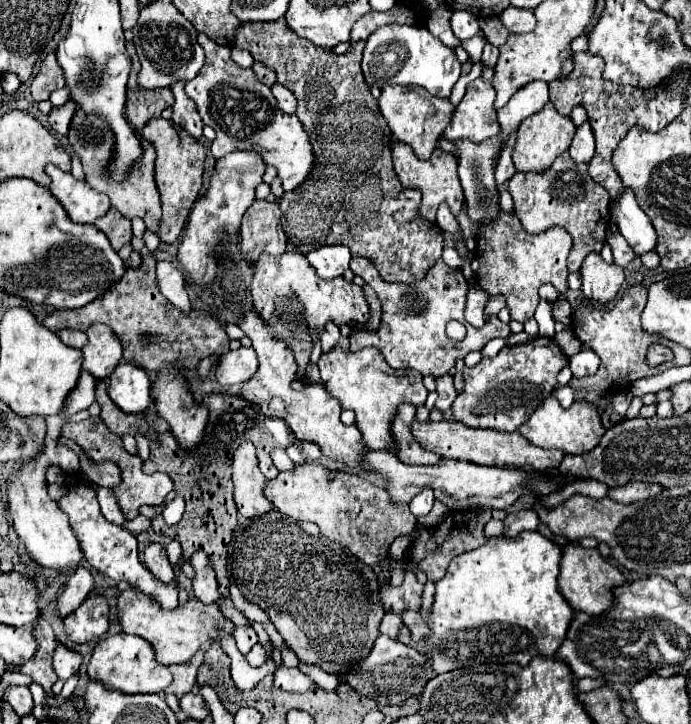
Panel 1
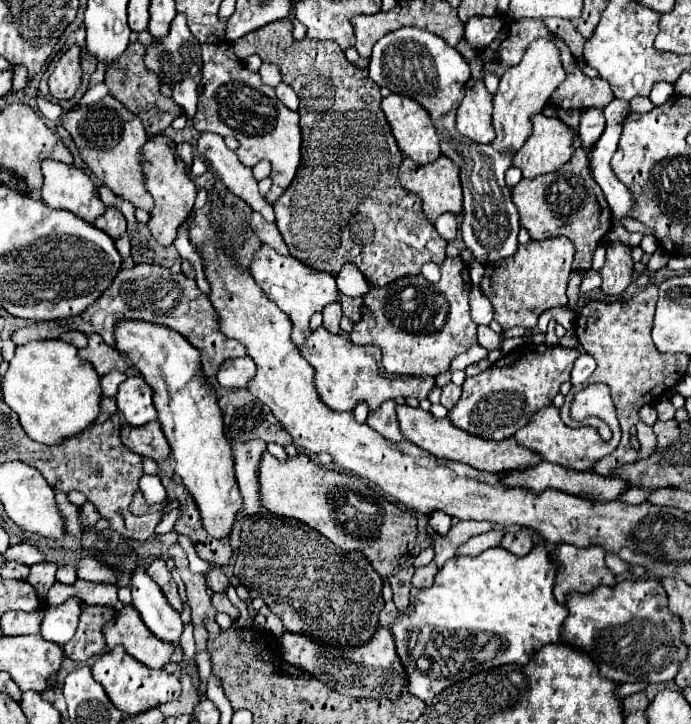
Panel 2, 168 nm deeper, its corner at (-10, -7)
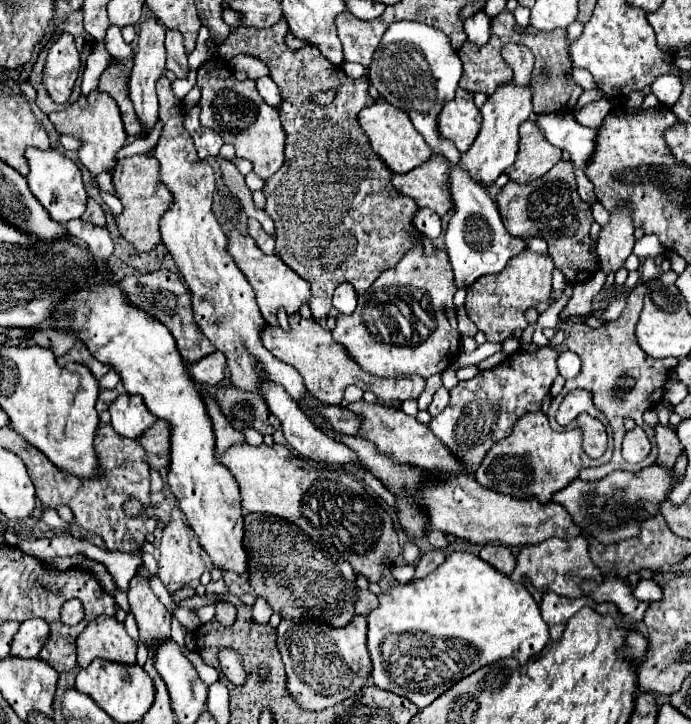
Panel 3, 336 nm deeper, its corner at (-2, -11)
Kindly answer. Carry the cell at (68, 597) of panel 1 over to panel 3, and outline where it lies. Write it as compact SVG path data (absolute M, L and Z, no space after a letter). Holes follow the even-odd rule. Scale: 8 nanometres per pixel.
M32 618L20 624L18 632L14 634L10 654L12 658L36 658L44 642L48 640L48 624L40 618Z

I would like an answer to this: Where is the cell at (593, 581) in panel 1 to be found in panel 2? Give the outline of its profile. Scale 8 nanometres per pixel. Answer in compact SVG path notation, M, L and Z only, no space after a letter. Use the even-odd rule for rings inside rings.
M560 544L552 556L562 564L562 570L558 574L558 584L554 592L564 592L566 596L572 592L578 594L590 594L596 590L596 586L608 584L614 586L616 578L604 564L604 550L600 546L588 546L588 548L576 548L572 544Z

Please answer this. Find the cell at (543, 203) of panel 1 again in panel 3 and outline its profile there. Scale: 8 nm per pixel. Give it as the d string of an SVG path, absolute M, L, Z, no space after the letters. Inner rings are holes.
M560 160L552 170L548 170L548 174L536 178L532 184L518 184L510 180L496 196L496 204L504 226L512 236L524 240L536 236L546 240L556 268L566 276L570 284L580 284L594 276L598 266L590 240L590 226L594 218L590 204L582 202L576 192L576 178L570 162Z

